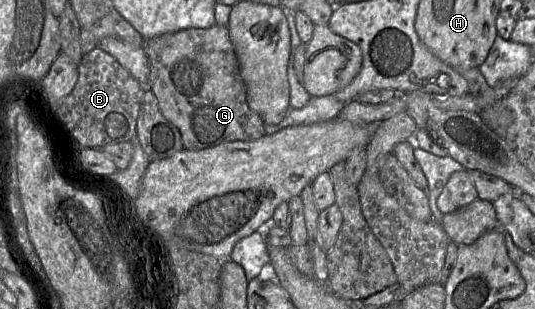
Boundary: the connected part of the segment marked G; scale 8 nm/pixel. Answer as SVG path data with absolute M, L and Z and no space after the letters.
M215 24L209 28L164 33L146 40L143 47L150 65L148 86L144 88L152 90L162 115L178 128L184 149L201 150L224 142L254 141L266 134L263 120L247 104L246 89L228 26Z

